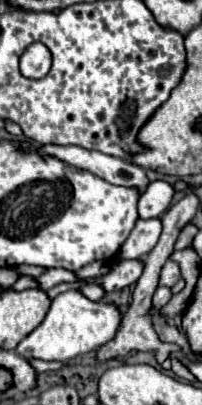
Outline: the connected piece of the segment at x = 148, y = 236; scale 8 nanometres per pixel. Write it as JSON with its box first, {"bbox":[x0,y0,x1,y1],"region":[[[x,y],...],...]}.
{"bbox":[120,219,162,259],"region":[[[138,219],[130,237],[120,249],[120,259],[140,259],[140,255],[150,253],[156,245],[162,231],[162,221],[156,219]]]}

